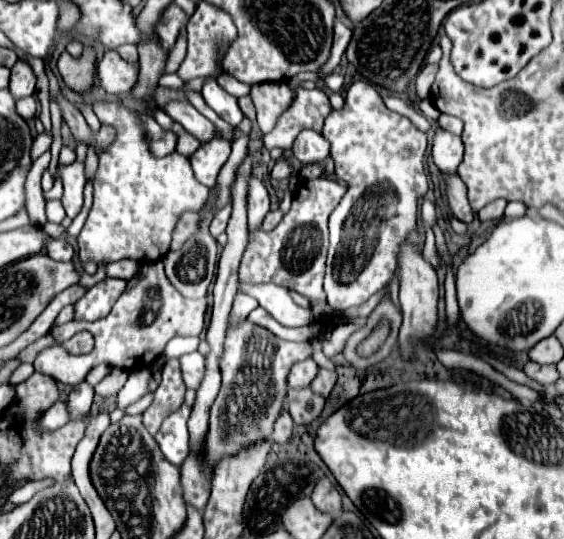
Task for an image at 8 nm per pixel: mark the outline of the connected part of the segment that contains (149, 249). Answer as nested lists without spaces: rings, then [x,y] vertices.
[[[97,101],[93,111],[101,125],[113,125],[117,139],[105,153],[97,153],[99,167],[93,179],[95,199],[89,217],[77,237],[79,271],[93,261],[95,265],[107,261],[131,259],[135,263],[159,261],[167,255],[173,231],[185,211],[201,211],[207,201],[209,187],[201,185],[189,165],[189,159],[179,153],[155,157],[149,151],[145,129],[139,113],[123,103]]]

